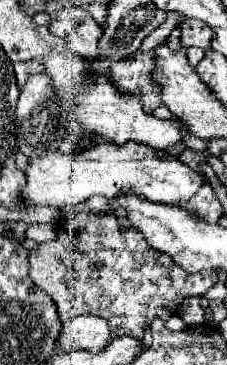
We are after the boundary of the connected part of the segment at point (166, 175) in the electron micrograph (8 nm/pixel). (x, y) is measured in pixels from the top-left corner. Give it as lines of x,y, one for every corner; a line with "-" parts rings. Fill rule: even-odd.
128,141
122,145
100,143
92,149
74,155
62,155
60,151
46,153
30,161
26,171
28,185
24,187
24,199
28,205
52,205
56,209
78,205
92,195
114,197
134,189
136,193
152,199
154,203
184,205
200,187
210,185
206,175
190,169
178,157
166,151
158,151
150,145

